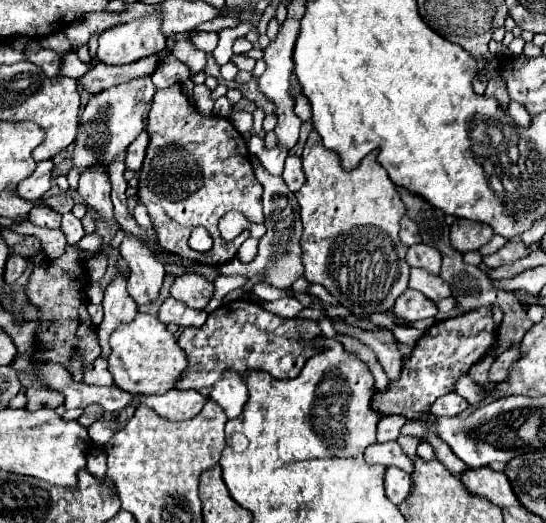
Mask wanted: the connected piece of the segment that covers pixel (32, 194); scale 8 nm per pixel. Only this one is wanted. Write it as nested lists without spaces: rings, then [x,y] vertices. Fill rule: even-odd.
[[[51,160],[37,162],[35,172],[27,180],[19,182],[19,186],[17,186],[19,196],[25,198],[25,200],[37,200],[37,198],[41,198],[51,188],[53,170],[55,170],[55,164]]]

